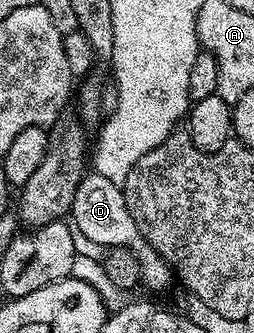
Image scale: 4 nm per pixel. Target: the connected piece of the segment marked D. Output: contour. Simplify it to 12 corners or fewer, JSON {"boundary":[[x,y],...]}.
{"boundary":[[85,174],[70,219],[105,249],[129,247],[141,284],[173,282],[121,184]]}

